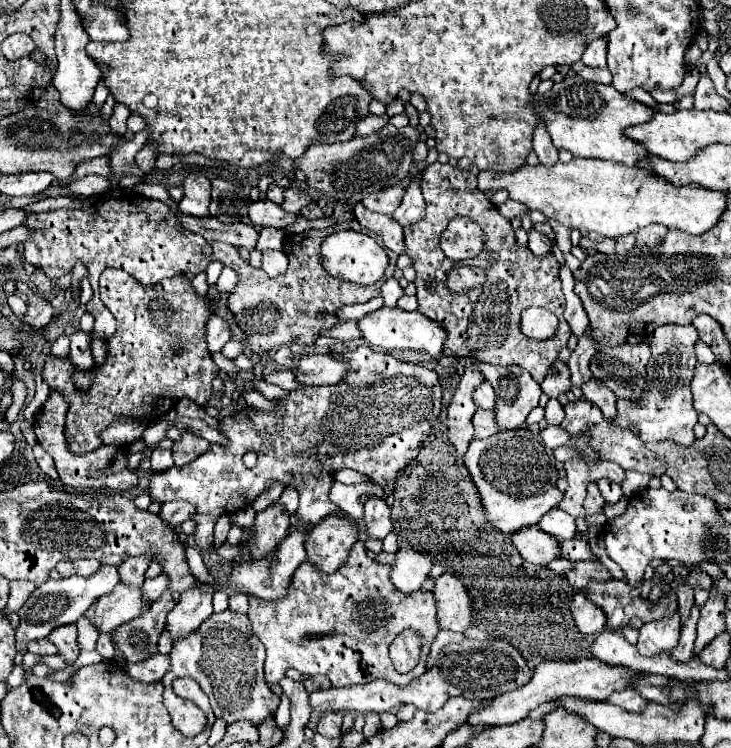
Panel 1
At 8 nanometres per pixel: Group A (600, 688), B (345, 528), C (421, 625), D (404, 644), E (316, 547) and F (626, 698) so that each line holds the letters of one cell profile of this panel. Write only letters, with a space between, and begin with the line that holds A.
A
B E
C
D
F

